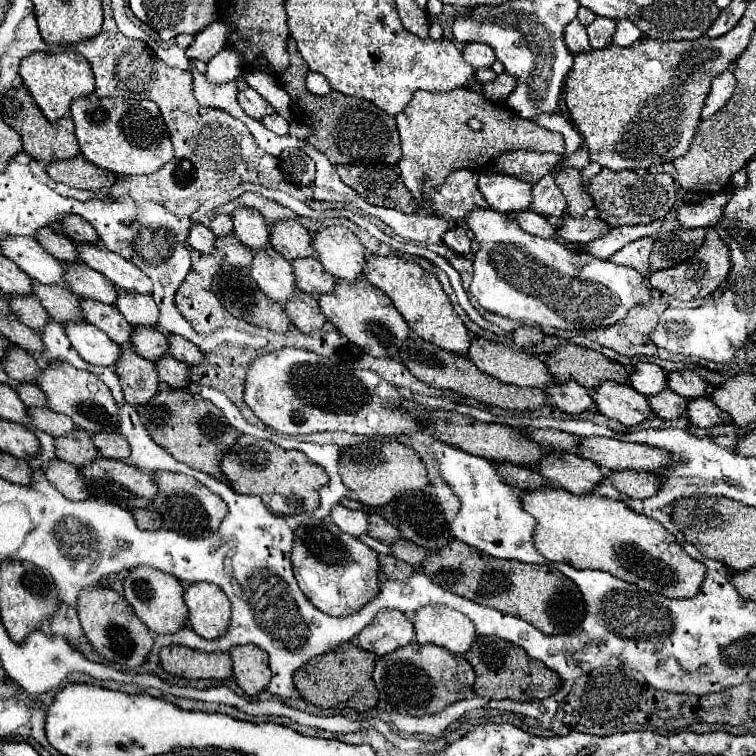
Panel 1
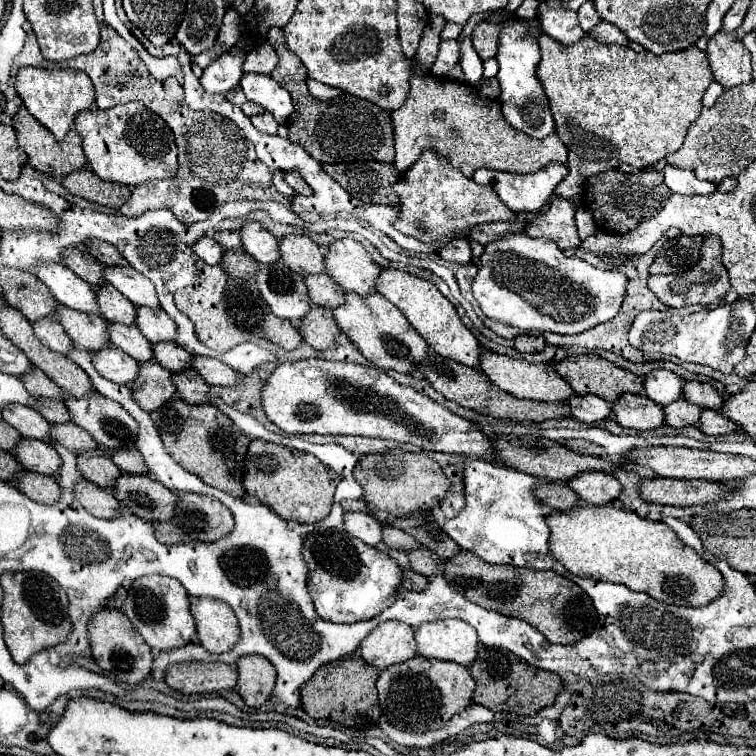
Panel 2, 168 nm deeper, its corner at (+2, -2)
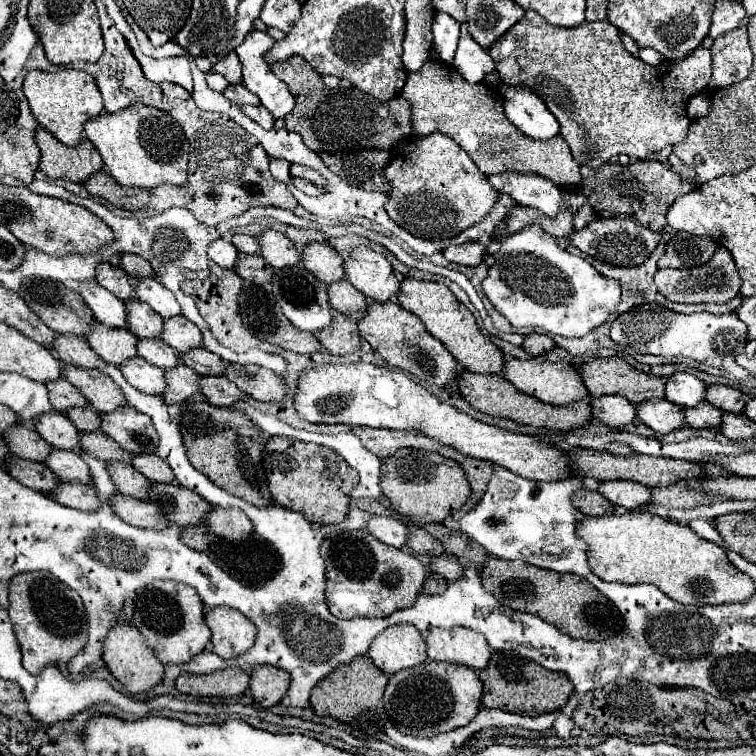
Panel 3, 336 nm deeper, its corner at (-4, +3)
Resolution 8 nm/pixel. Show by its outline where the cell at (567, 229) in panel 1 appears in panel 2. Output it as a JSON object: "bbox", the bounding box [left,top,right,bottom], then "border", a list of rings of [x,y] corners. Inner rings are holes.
{"bbox":[525,197,581,249],"border":[[[555,197],[549,209],[543,215],[537,215],[527,227],[525,233],[531,237],[547,237],[557,243],[559,249],[579,247],[581,239],[575,227],[575,203]]]}

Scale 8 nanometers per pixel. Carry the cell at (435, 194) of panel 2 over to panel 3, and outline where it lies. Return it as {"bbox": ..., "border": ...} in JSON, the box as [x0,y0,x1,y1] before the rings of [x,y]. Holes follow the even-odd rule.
{"bbox":[385,132,499,240],"border":[[[435,132],[425,138],[413,138],[409,140],[409,144],[401,144],[393,152],[393,158],[395,160],[385,168],[385,176],[393,186],[389,194],[391,200],[385,204],[385,210],[391,220],[395,220],[401,228],[409,230],[413,236],[427,240],[449,240],[465,228],[481,222],[499,202],[499,192],[489,184],[487,176],[481,174],[475,162],[467,156],[467,152],[445,134]]]}

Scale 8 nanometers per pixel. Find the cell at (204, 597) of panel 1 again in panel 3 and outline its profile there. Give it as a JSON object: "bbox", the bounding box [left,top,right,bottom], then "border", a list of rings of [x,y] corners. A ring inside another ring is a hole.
{"bbox":[205,606,257,658],"border":[[[215,606],[207,610],[205,622],[213,634],[213,652],[221,658],[235,658],[247,652],[257,638],[255,624],[229,606]]]}

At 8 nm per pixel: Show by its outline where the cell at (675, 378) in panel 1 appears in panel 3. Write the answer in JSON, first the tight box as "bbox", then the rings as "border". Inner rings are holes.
{"bbox":[705,384,749,414],"border":[[[711,384],[711,386],[707,386],[705,400],[709,404],[717,406],[723,412],[741,414],[745,404],[749,402],[749,396],[739,392],[739,390],[735,390],[735,388],[731,388],[731,386],[725,386],[725,384]]]}

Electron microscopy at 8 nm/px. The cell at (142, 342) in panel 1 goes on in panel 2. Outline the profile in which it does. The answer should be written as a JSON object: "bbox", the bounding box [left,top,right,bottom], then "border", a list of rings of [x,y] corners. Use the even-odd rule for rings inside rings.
{"bbox":[155,343,193,373],"border":[[[157,343],[155,345],[155,361],[173,373],[181,373],[191,369],[193,355],[175,343]]]}

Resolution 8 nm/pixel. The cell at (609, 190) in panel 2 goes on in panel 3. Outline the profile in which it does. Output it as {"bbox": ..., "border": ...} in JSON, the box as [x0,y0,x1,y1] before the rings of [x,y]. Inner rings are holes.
{"bbox":[579,160,691,232],"border":[[[639,160],[629,166],[605,164],[599,170],[583,166],[581,174],[583,180],[579,190],[587,196],[589,206],[595,210],[597,216],[601,218],[627,216],[653,232],[659,232],[665,226],[665,214],[673,200],[681,194],[691,192],[691,186],[687,182],[683,182],[669,166],[657,160]]]}

